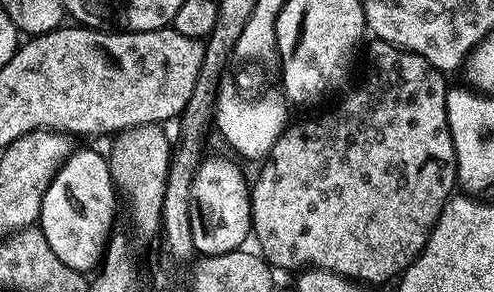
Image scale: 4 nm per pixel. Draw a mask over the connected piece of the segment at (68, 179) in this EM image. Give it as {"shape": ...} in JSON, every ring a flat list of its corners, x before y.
{"shape":[[75,150,48,185,38,214,40,229,52,253,72,269,93,272,108,247,106,238,114,223,114,203,116,205,116,188,107,156,98,151]]}

